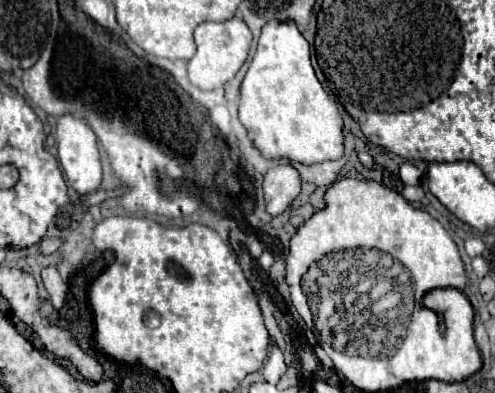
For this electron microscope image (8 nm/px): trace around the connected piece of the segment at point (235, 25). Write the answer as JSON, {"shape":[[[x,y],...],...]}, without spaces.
{"shape":[[[230,18],[226,22],[204,22],[202,26],[196,28],[194,40],[198,50],[194,58],[188,62],[188,78],[194,86],[202,90],[212,90],[232,80],[234,74],[242,68],[248,56],[252,34],[246,22],[242,22],[240,18]]]}

